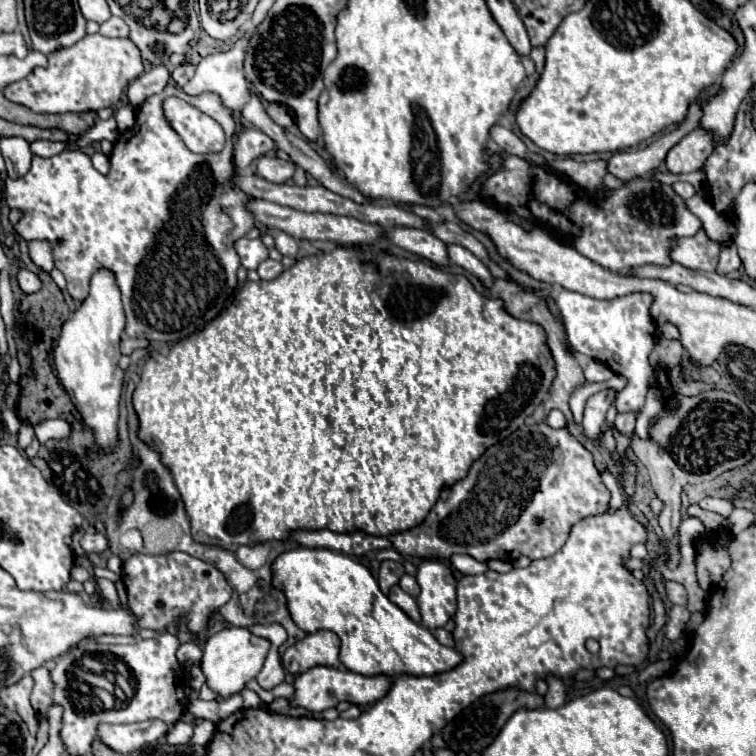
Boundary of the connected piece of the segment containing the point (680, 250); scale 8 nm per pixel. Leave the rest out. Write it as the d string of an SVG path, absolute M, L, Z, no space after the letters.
M704 228L692 236L692 238L676 238L674 246L670 248L670 256L674 262L698 268L698 270L716 270L718 258L720 258L720 242L710 240L704 232Z

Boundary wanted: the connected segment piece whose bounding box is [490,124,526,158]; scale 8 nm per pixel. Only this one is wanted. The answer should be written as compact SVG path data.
M496 124L490 134L492 134L492 140L494 140L498 146L502 146L508 154L514 154L514 156L520 156L520 158L526 156L526 144L520 142L520 138L518 138L512 130Z

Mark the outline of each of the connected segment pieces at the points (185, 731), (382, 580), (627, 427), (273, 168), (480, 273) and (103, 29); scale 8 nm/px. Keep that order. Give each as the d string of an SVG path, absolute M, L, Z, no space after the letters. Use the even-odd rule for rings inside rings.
M178 722L178 724L174 724L174 726L170 728L170 732L166 734L166 740L168 740L170 744L186 744L186 742L192 738L192 732L194 732L194 728L192 728L190 724Z
M384 560L380 564L380 572L378 572L378 586L380 590L388 596L388 590L400 582L400 578L404 576L404 566L400 562L392 562L392 560Z
M624 412L624 414L618 414L616 420L614 420L616 428L624 434L624 436L630 436L634 432L634 424L636 424L636 412Z
M260 156L258 164L256 164L256 172L262 178L266 178L270 182L278 182L278 184L290 180L294 176L294 170L296 170L294 162L280 160L276 156Z
M450 244L448 254L450 254L450 262L454 262L454 264L462 266L466 272L474 274L482 282L484 288L490 288L494 284L494 278L492 278L490 270L472 252L468 252L466 248L462 248L458 244Z
M112 16L104 24L100 24L100 34L108 36L108 38L128 38L128 26L122 18Z

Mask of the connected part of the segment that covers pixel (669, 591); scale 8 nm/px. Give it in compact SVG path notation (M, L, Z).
M666 582L666 596L672 604L678 604L678 606L686 604L686 588L678 582Z

